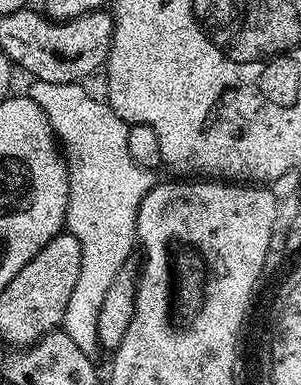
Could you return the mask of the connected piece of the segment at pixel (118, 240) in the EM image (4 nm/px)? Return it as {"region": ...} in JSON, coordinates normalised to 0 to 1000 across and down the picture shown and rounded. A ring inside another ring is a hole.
{"region":[[[100,210],[96,247],[123,275],[163,306],[163,327],[183,340],[183,361],[203,377],[213,416],[223,421],[223,460],[229,462],[229,525],[223,527],[219,600],[239,603],[269,629],[269,712],[256,712],[256,743],[243,743],[243,764],[229,774],[229,795],[216,795],[216,826],[203,844],[259,904],[292,919],[332,912],[322,878],[322,821],[336,816],[336,784],[349,784],[349,761],[362,756],[375,719],[422,675],[439,673],[455,644],[455,556],[482,504],[515,486],[518,449],[495,436],[455,431],[429,400],[429,327],[339,257],[312,260],[276,231],[272,216],[219,218],[216,213]]]}

